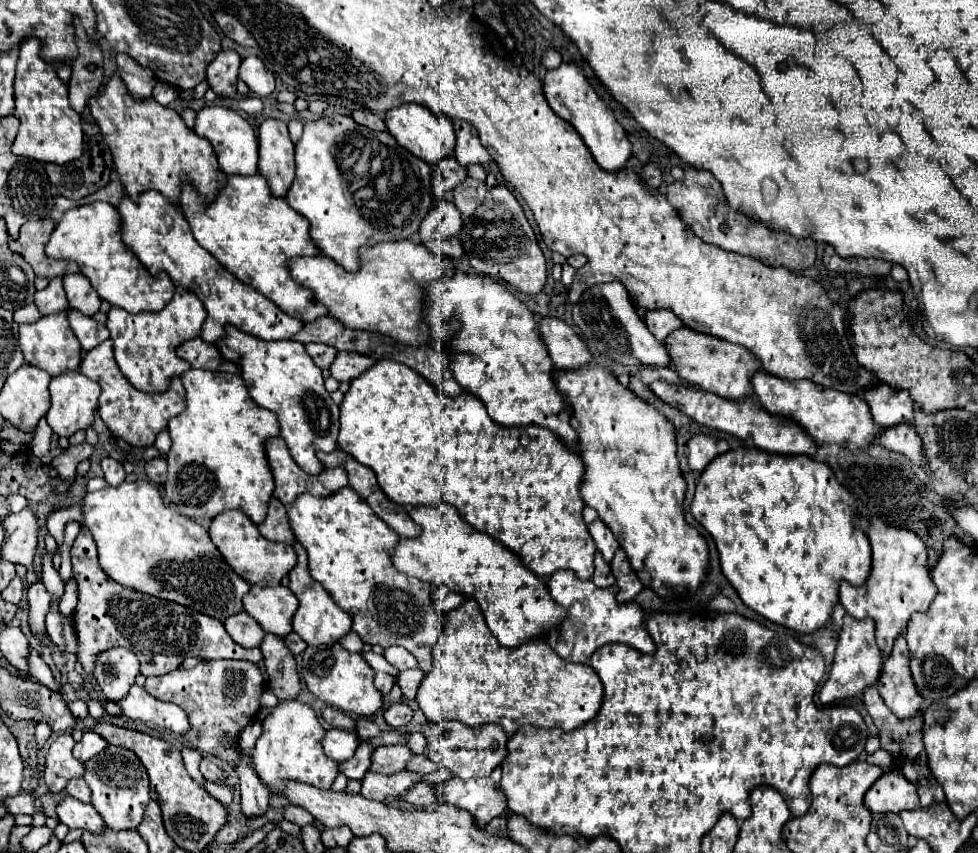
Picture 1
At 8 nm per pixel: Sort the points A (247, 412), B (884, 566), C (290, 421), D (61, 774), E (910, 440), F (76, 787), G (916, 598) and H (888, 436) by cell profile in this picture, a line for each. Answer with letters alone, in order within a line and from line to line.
A
B G
C
D
E H
F

